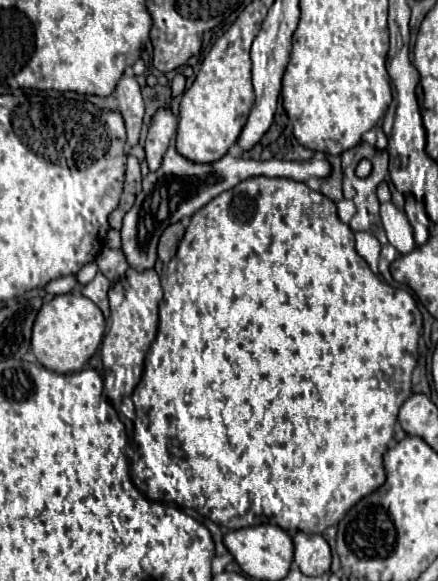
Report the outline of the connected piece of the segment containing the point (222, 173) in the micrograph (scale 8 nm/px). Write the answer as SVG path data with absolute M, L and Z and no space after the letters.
M174 143L168 147L162 165L158 171L150 171L142 181L142 191L136 197L132 209L124 215L122 225L122 251L130 263L130 267L144 271L152 269L156 263L156 245L164 229L172 223L178 223L184 217L192 217L198 209L202 209L210 199L218 197L222 191L238 185L244 179L266 175L266 177L290 177L296 181L306 181L308 177L328 176L332 170L331 164L326 159L312 159L306 163L290 163L280 159L270 161L254 161L254 159L236 159L232 155L224 155L214 163L194 163L182 157Z

